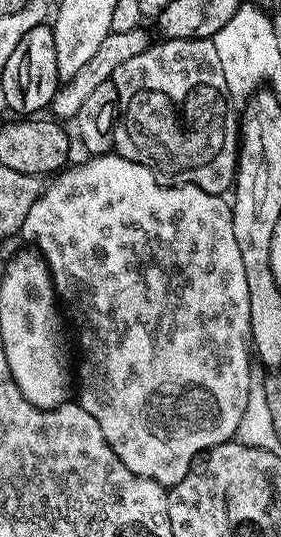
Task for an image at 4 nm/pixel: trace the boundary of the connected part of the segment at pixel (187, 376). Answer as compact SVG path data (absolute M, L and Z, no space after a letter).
M116 152L90 156L85 160L87 162L82 162L79 166L71 165L63 169L51 181L55 182L43 189L41 196L29 209L20 234L22 238L35 242L30 244L36 247L37 253L46 261L59 303L64 307L68 318L70 313L71 320L78 325L78 342L82 345L83 354L82 363L79 366L77 363L76 366L76 382L77 385L78 382L82 385L76 390L78 405L84 408L84 412L88 412L88 416L92 416L92 420L96 420L96 424L100 424L104 440L112 448L112 452L116 452L124 468L128 468L136 476L144 476L169 488L184 480L190 467L207 450L221 442L229 442L237 435L240 416L244 416L244 408L248 404L252 365L250 305L248 279L244 277L244 260L240 256L240 247L236 245L236 232L232 232L234 211L223 195L209 194L195 186L163 186L148 168L144 168L144 164L121 158Z

